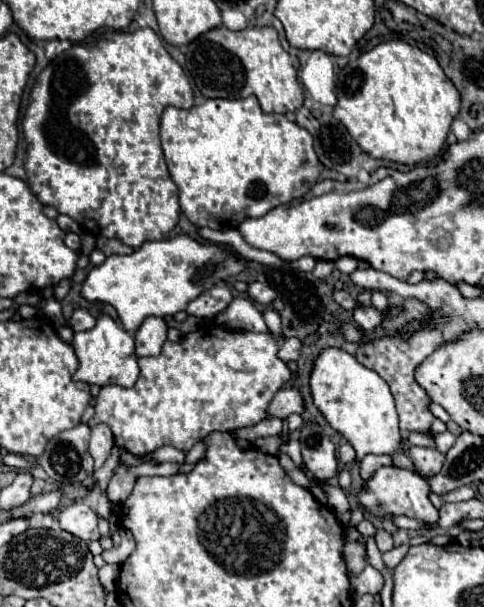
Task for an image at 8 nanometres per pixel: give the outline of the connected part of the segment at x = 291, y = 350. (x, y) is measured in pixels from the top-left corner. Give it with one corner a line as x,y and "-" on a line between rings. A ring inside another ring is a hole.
285,339
283,343
281,343
281,347
279,347
279,359
281,361
297,361
297,357
299,357
299,349
301,349
301,341
299,339

